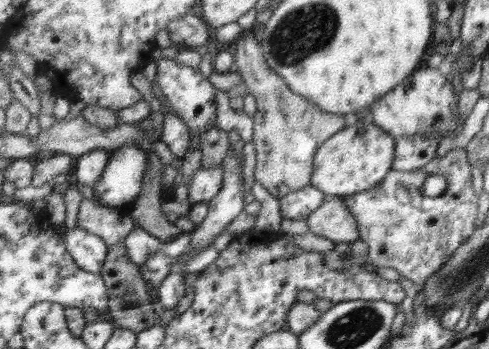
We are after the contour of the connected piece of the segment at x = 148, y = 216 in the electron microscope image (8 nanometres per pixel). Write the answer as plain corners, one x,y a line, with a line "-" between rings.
149,151
141,192
129,213
137,227
168,243
181,236
182,230
169,223
168,217
161,210
163,168
163,162
157,153

